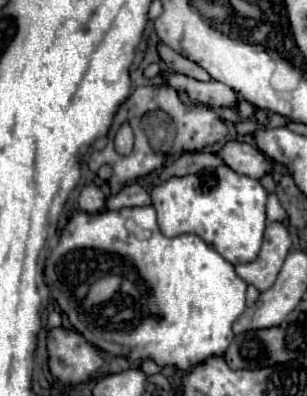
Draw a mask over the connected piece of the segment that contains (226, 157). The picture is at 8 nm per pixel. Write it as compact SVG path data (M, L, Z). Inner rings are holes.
M226 142L216 156L234 172L246 174L252 178L262 178L272 170L272 164L250 144L246 142Z

